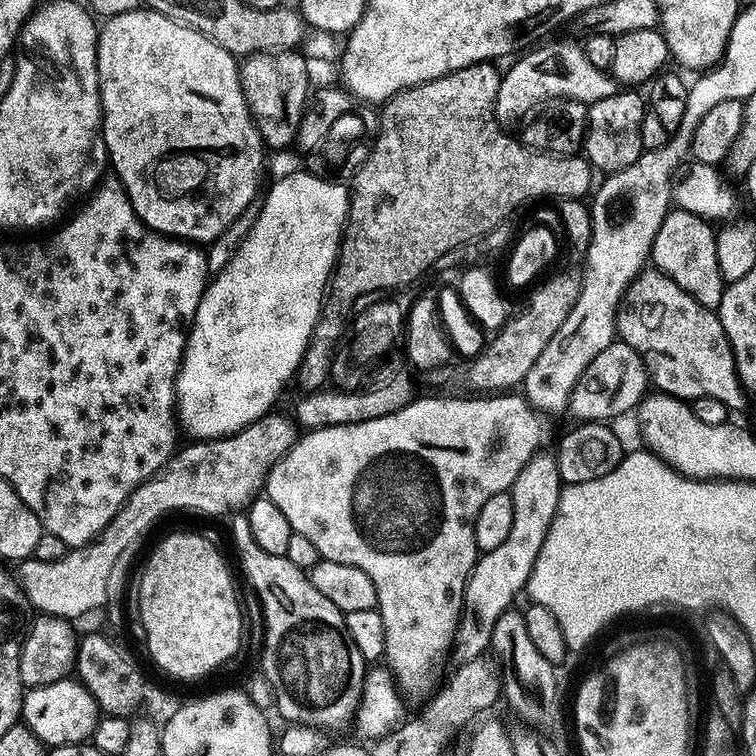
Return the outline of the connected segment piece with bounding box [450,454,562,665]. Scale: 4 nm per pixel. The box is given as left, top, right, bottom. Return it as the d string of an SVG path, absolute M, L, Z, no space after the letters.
M555 455L533 456L512 483L510 491L514 502L514 522L510 526L510 534L502 546L494 546L494 550L483 553L468 575L464 610L460 613L460 625L456 627L456 638L450 649L451 659L456 659L457 665L466 665L472 659L485 655L484 651L492 644L494 626L499 616L513 607L512 599L519 592L527 589L538 550L542 550L542 542L546 542L546 534L554 522L560 501L562 481Z

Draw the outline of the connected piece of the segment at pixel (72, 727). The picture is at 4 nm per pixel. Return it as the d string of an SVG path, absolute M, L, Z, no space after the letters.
M65 678L41 688L29 688L22 701L23 723L49 749L63 744L85 743L98 727L96 712L96 700L76 678Z

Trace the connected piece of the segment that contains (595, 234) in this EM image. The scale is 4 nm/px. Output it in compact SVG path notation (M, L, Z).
M663 148L647 149L630 166L622 170L605 175L604 181L595 189L590 200L590 211L592 218L592 240L588 244L586 258L588 265L584 268L580 293L570 310L566 314L566 322L558 326L558 334L546 342L542 354L538 354L538 362L530 366L522 385L523 395L533 408L544 412L556 412L567 409L568 400L572 396L572 391L576 385L576 379L617 339L616 335L616 309L619 308L621 300L624 299L624 290L644 271L649 263L652 254L652 243L662 226L662 222L673 207L673 180L670 172L672 170L672 156L668 150Z

